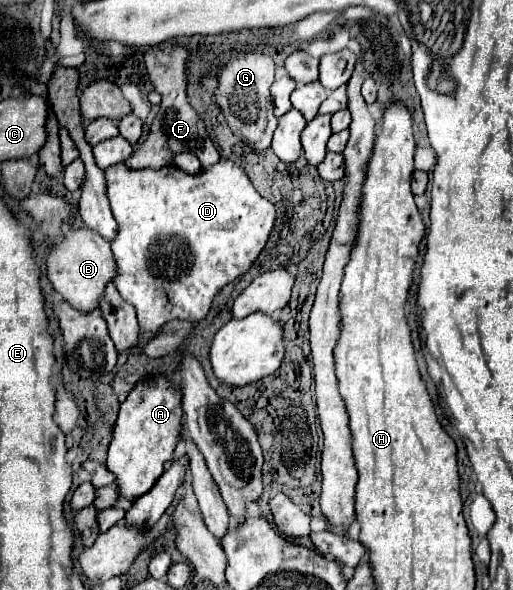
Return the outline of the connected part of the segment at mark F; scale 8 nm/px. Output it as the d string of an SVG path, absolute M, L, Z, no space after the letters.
M174 45L168 53L162 51L160 47L148 49L144 53L146 59L146 69L150 75L150 81L154 85L154 89L162 95L162 105L160 111L150 127L150 135L146 139L146 143L126 161L128 169L160 169L164 165L170 165L174 151L186 151L192 153L200 159L202 167L210 167L214 163L218 163L220 155L204 127L204 121L198 117L198 113L194 111L194 107L188 103L188 95L186 95L186 63L188 63L188 49L182 45Z

